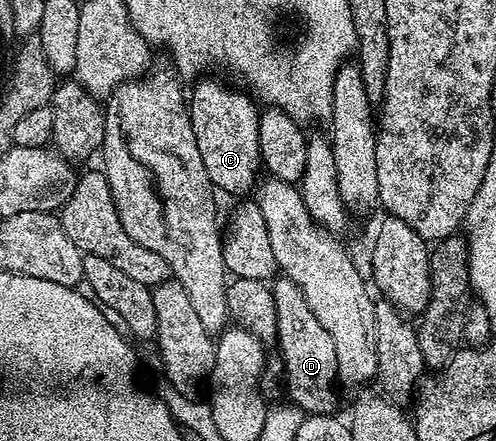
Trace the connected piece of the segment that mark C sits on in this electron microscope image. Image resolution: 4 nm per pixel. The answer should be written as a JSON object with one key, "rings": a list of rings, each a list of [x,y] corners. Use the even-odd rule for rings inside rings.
{"rings":[[[199,82],[190,90],[190,113],[198,153],[202,156],[202,164],[206,164],[206,176],[210,176],[217,191],[225,190],[228,194],[238,194],[236,196],[251,195],[262,174],[257,103],[251,97],[248,99],[246,95],[218,84]]]}

